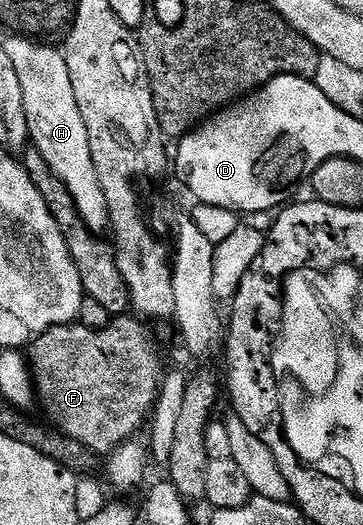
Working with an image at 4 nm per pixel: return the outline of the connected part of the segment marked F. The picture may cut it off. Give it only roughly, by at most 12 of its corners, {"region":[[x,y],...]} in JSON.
{"region":[[146,325],[46,329],[29,372],[50,424],[110,455],[165,365]]}

